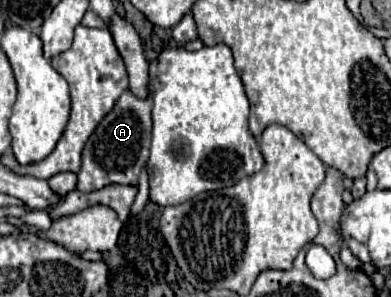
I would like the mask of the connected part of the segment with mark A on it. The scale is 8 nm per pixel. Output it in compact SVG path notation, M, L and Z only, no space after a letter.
M129 90L121 94L113 110L99 122L99 126L83 148L83 166L79 170L77 190L93 192L107 184L137 184L141 168L149 158L151 110L151 96L137 98L135 94L129 94Z

